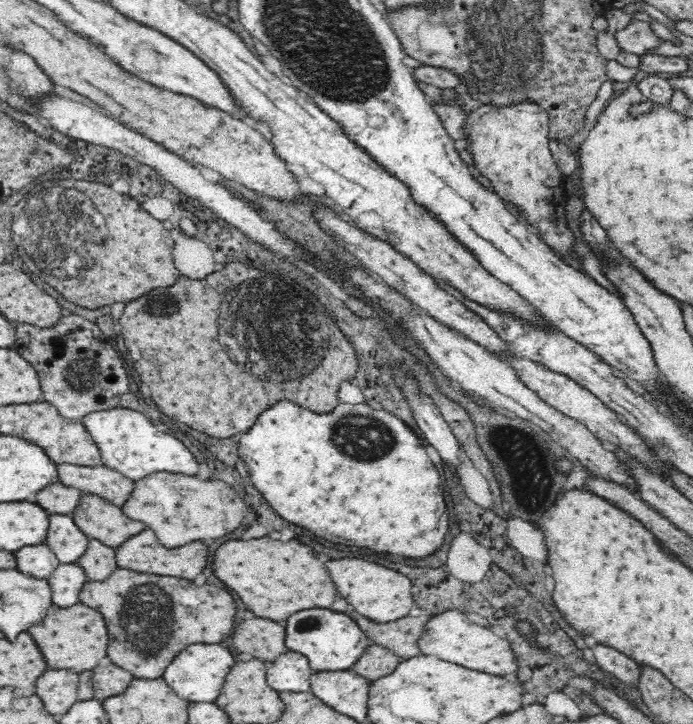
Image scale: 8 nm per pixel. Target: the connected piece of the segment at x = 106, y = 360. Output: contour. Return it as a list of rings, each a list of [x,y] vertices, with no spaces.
[[[63,313],[61,319],[50,328],[40,328],[26,323],[14,326],[16,326],[16,344],[12,348],[16,352],[22,352],[22,356],[26,356],[30,364],[34,364],[40,376],[42,392],[46,394],[44,400],[56,406],[63,418],[78,421],[90,413],[116,408],[119,406],[120,396],[129,392],[130,380],[121,355],[113,341],[100,331],[96,323],[80,315]]]

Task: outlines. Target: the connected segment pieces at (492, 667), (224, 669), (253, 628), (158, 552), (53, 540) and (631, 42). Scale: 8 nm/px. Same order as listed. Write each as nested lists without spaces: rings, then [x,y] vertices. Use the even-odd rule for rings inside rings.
[[[448,610],[448,612],[438,614],[436,618],[430,617],[424,626],[424,634],[418,642],[420,654],[450,660],[450,662],[462,664],[464,668],[472,668],[478,672],[515,677],[516,670],[518,670],[518,659],[508,638],[490,628],[482,628],[478,624],[468,622],[462,612]]]
[[[192,644],[176,655],[174,662],[164,672],[164,680],[178,696],[190,702],[214,702],[222,690],[224,678],[232,664],[234,656],[220,644]]]
[[[252,618],[244,620],[234,630],[232,638],[238,652],[274,662],[280,654],[288,652],[288,648],[284,646],[286,644],[284,634],[286,634],[284,626],[280,626],[278,622],[266,618]]]
[[[146,528],[138,536],[132,536],[130,540],[126,540],[126,544],[118,548],[116,560],[120,568],[130,568],[136,572],[150,572],[158,576],[178,576],[178,578],[194,580],[208,566],[208,548],[202,542],[186,544],[182,548],[164,548],[162,544],[158,544],[154,532]]]
[[[64,514],[50,516],[50,530],[48,530],[48,546],[59,558],[59,562],[70,564],[86,552],[89,542],[88,536],[82,534],[74,520]]]
[[[632,20],[624,30],[614,34],[620,50],[633,52],[637,55],[643,55],[648,50],[654,50],[662,44],[662,38],[658,37],[652,31],[652,25],[648,22],[640,22],[640,20]]]

